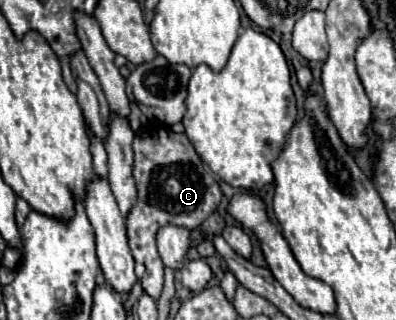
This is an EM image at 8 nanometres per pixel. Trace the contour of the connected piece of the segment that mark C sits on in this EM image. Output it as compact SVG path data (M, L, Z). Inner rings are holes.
M151 121L135 135L133 151L135 151L133 177L137 183L139 201L131 211L131 217L127 217L127 237L135 261L141 261L147 267L141 279L143 289L149 297L157 301L163 291L163 263L155 245L157 229L167 223L183 225L189 229L199 227L203 219L207 219L215 211L223 195L219 183L201 163L199 155L195 153L185 133L181 135L173 133L171 127Z

